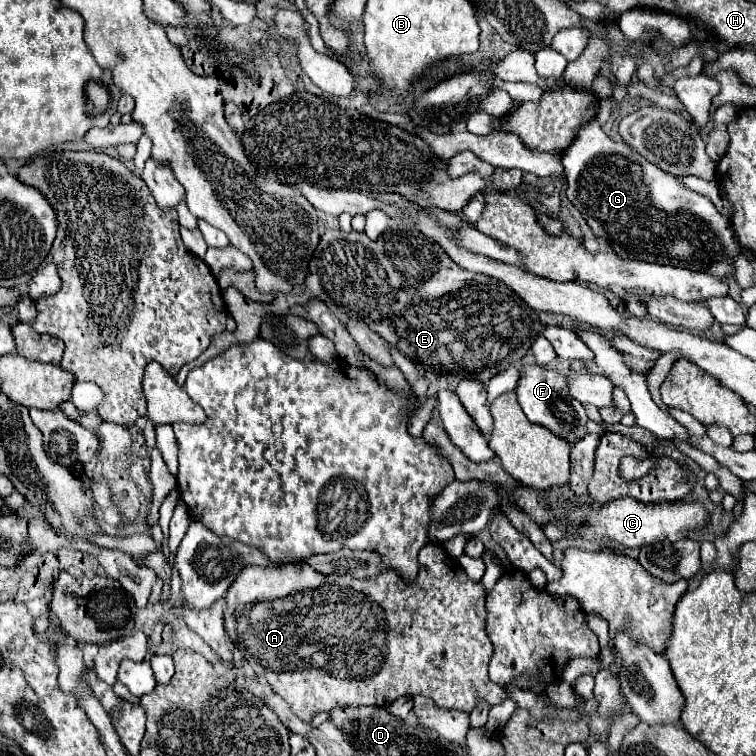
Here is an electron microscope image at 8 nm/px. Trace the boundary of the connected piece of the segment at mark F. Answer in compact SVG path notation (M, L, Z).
M524 365L514 391L516 391L516 397L518 397L522 411L526 413L526 417L532 423L548 427L550 431L568 439L570 443L580 441L588 433L586 431L586 421L588 421L586 411L584 411L582 403L578 403L574 397L570 397L570 391L566 389L564 375L560 375L552 369L544 369L540 365Z

